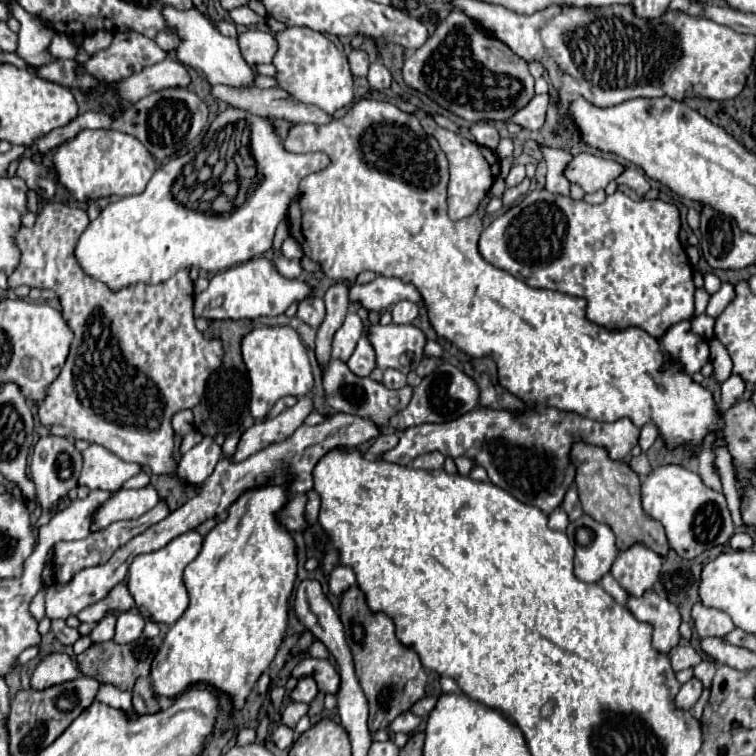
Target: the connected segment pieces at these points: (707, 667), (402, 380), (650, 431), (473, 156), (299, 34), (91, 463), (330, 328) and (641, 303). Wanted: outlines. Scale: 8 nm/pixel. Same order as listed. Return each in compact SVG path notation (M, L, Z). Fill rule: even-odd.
M700 662L698 666L694 666L694 676L702 682L704 688L710 688L712 686L712 678L714 678L714 672L716 672L716 664L712 662Z
M388 368L388 370L384 372L382 384L384 384L386 388L402 388L402 386L406 386L406 374L402 374L400 370Z
M648 422L648 424L642 426L642 432L640 432L640 448L642 448L642 452L646 452L654 444L656 436L658 436L658 428L654 426L654 422Z
M426 116L422 118L422 126L428 134L432 134L440 148L444 150L448 162L450 162L450 186L448 186L448 216L452 220L462 220L470 214L476 212L478 204L482 202L482 198L486 196L486 192L492 188L494 180L498 178L500 174L500 158L496 156L494 150L488 148L488 154L486 154L486 146L480 146L472 140L466 140L462 136L458 136L456 132L452 130L446 130L446 128L440 128L432 116ZM488 158L488 162L486 162Z
M306 26L286 28L282 32L276 32L274 36L278 42L278 52L272 64L276 66L274 80L278 88L286 90L298 102L314 104L328 114L334 114L336 110L348 106L354 100L352 74L348 68L348 60L334 46L332 40L328 40L324 34L314 32Z
M90 444L84 452L84 468L80 476L80 484L88 486L90 490L116 490L128 478L138 474L142 468L134 462L120 460L114 452L106 450L104 446Z
M338 282L328 288L324 302L326 302L326 318L316 334L316 358L320 364L326 364L330 360L330 348L332 348L332 336L342 326L344 316L350 306L348 298L348 286Z
M534 190L482 232L478 250L486 262L510 272L532 288L558 290L562 294L584 298L586 318L610 332L636 326L654 338L662 338L672 324L694 316L692 266L678 240L678 232L678 208L658 198L636 202L622 192L616 192L608 196L606 202L594 206L548 190Z

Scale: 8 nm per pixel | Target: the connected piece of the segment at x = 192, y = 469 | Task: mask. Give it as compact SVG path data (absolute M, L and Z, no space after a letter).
M204 436L192 450L188 450L178 464L178 474L188 484L188 490L202 484L214 472L214 466L220 458L222 448L212 436Z

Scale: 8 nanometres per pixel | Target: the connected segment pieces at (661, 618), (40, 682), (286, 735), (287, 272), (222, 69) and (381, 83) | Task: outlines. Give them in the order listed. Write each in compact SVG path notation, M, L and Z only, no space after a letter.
M646 592L642 598L630 596L628 600L628 610L636 616L640 622L648 622L654 632L652 632L652 646L668 654L674 646L678 646L680 640L680 612L678 608L668 602L666 598L660 598L656 592Z
M50 654L34 670L30 678L30 686L34 690L44 690L68 680L74 680L76 676L78 676L78 668L72 664L72 660L66 654Z
M278 726L274 732L272 732L272 740L278 748L290 748L294 744L294 730L288 728L288 726Z
M284 256L276 258L274 260L274 268L286 276L286 278L300 278L302 276L302 266L300 266L300 260L288 260Z
M174 6L162 8L162 18L166 22L166 28L178 36L180 44L176 46L176 58L182 64L188 64L194 68L198 76L208 80L210 84L226 84L226 86L248 86L254 80L254 70L246 64L246 60L240 54L236 38L228 38L216 30L216 26L198 10L176 10Z
M374 62L368 70L368 82L372 90L388 90L392 84L392 76L382 62Z

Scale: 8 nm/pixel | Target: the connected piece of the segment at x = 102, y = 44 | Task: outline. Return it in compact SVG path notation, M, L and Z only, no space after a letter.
M98 30L96 34L92 34L92 36L88 38L88 54L94 56L98 50L104 50L106 46L110 46L112 36L114 36L114 34L110 34L108 30Z

